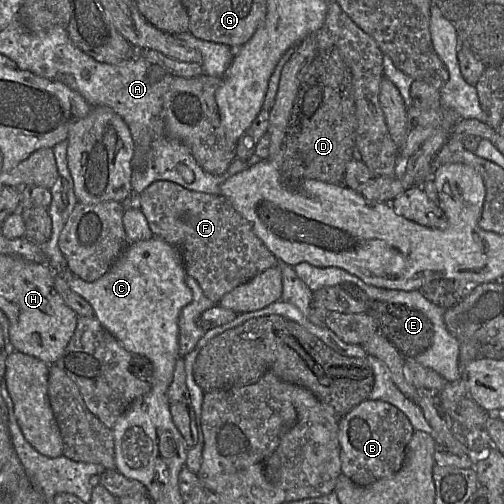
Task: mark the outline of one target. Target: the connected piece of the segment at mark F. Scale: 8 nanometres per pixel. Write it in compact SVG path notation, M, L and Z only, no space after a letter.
M167 180L155 181L139 194L140 210L154 237L179 249L186 274L197 280L215 304L237 286L277 265L277 258L255 234L251 223L222 195L189 190Z

